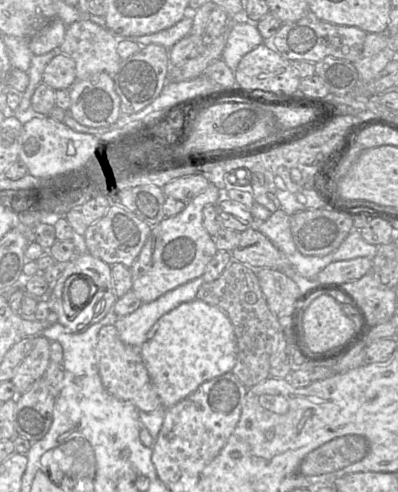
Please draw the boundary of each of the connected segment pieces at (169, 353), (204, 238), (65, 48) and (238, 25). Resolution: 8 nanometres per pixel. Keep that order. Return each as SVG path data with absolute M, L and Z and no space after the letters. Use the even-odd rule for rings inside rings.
M199 299L186 302L162 316L139 349L162 406L169 408L198 387L230 372L237 362L234 327L224 311Z
M214 184L208 187L187 203L185 209L173 217L165 217L158 225L152 227L152 232L143 246L138 258L130 267L132 290L143 303L155 301L165 293L203 276L207 265L217 253L214 238L203 226L203 209L209 204L218 204L223 193Z
M81 19L67 27L64 41L58 50L74 60L77 80L99 72L106 72L113 77L122 61L117 45L126 38L117 37L108 28Z
M230 17L230 25L222 59L235 72L243 56L264 43L264 38L256 24L248 19L232 20Z

